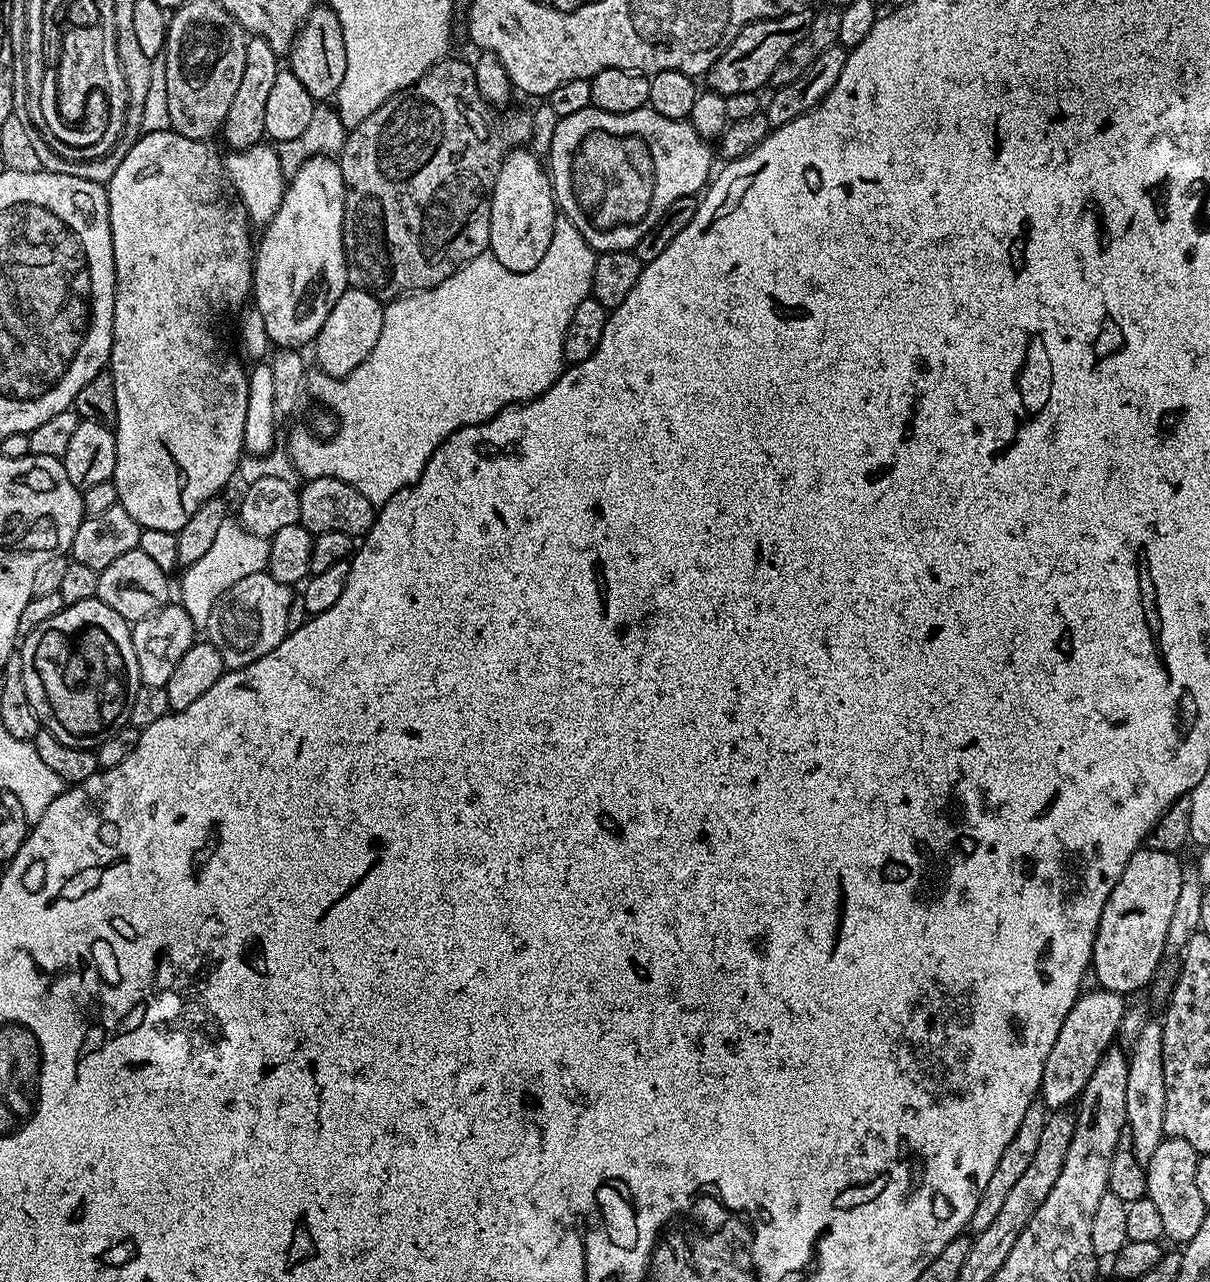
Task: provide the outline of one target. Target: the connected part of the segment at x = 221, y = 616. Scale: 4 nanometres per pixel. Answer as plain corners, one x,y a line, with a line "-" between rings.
268,571
250,574
250,578
242,578
242,582
234,582
218,602
214,602
214,610
210,610
210,618
206,625
207,643
213,644
222,654
225,669
244,668
250,662
270,654
278,642
288,635
287,615
290,602
294,599
291,587
276,581

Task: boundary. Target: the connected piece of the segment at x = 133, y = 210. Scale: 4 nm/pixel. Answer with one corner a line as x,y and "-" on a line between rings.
171,130
166,132
143,133
140,140
134,142
134,146
130,146
130,154
126,154
126,158
122,158
118,170
114,170
114,174
108,179
106,185
108,190
108,209
110,210
110,234
112,235
112,245
114,246
114,270
116,271
116,297
114,298
114,326
112,327
110,371
114,378
114,398
118,398
118,418
116,419
116,427
114,429
116,433
116,465
114,466
112,480
118,490
118,503
124,507
126,514
130,514
130,518
134,518
140,523
141,529
153,528
154,530
166,530
167,532
180,532
182,526
186,526
186,522
190,522
190,514
194,514
194,510
198,510
198,506
202,506
208,500
213,500
215,496
219,496
225,491
223,488
231,482
232,478
234,480
234,477
237,475
237,469
240,467
240,459
246,452
243,442
243,430
246,425
248,372
246,371
245,366
243,368
243,366
240,365
241,357
237,355
235,351
232,353
231,350
224,345
224,336
220,333
220,316
234,315
233,317
235,317
237,313
249,303
252,292
254,232
252,236
251,230
253,231
253,229
250,227
248,212
244,209
244,206
240,203
239,199
234,195
229,185
228,177
224,171
221,153
216,153
214,145
215,143
206,140
186,138
182,134
178,134

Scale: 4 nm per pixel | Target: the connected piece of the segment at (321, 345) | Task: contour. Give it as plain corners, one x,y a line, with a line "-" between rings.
348,287
338,302
334,304
330,315
322,324
322,330
317,334
312,350
316,354
315,364
319,371
327,376
344,379
353,372
374,350
381,334
384,321
383,301
377,299
375,293
362,291
360,288

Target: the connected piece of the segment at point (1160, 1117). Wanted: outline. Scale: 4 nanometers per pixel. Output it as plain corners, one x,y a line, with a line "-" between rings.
1149,1022
1142,1026
1139,1036
1130,1044
1126,1076
1126,1130
1134,1146
1134,1158
1147,1165
1158,1142
1164,1140
1166,1122
1166,1074
1162,1070
1163,1023

